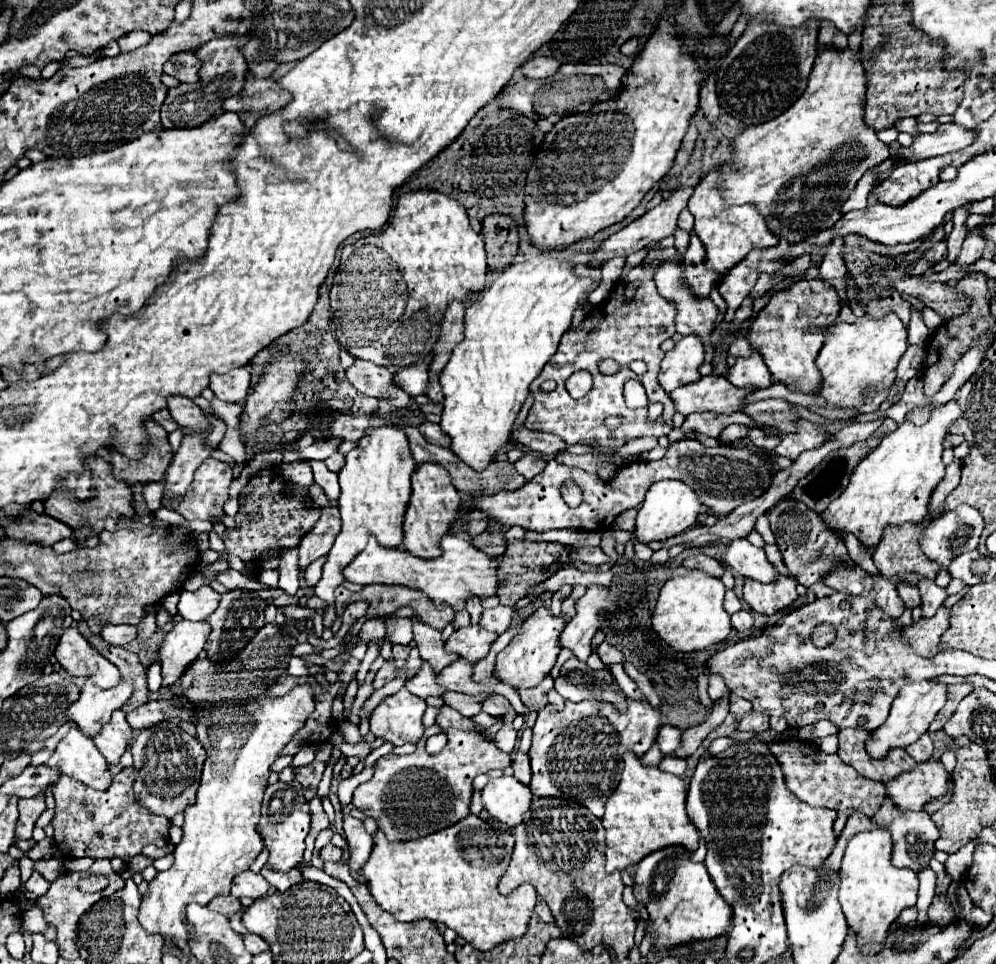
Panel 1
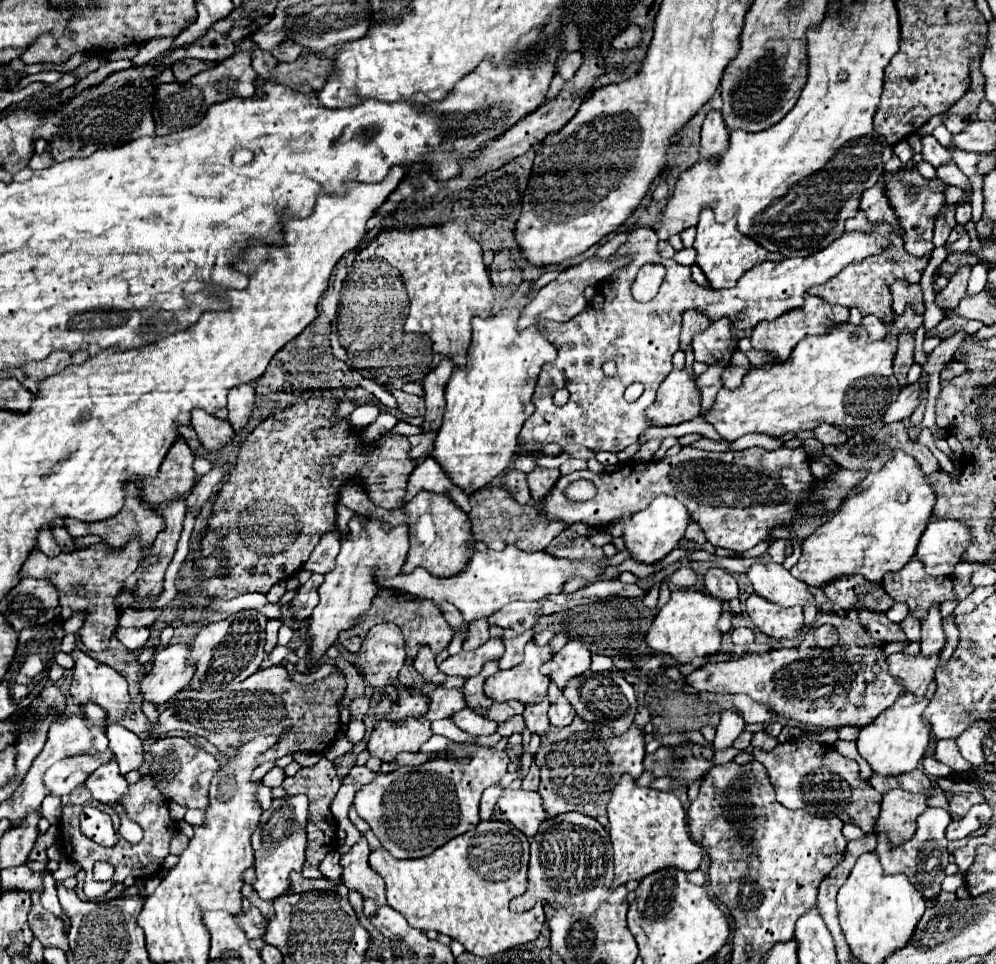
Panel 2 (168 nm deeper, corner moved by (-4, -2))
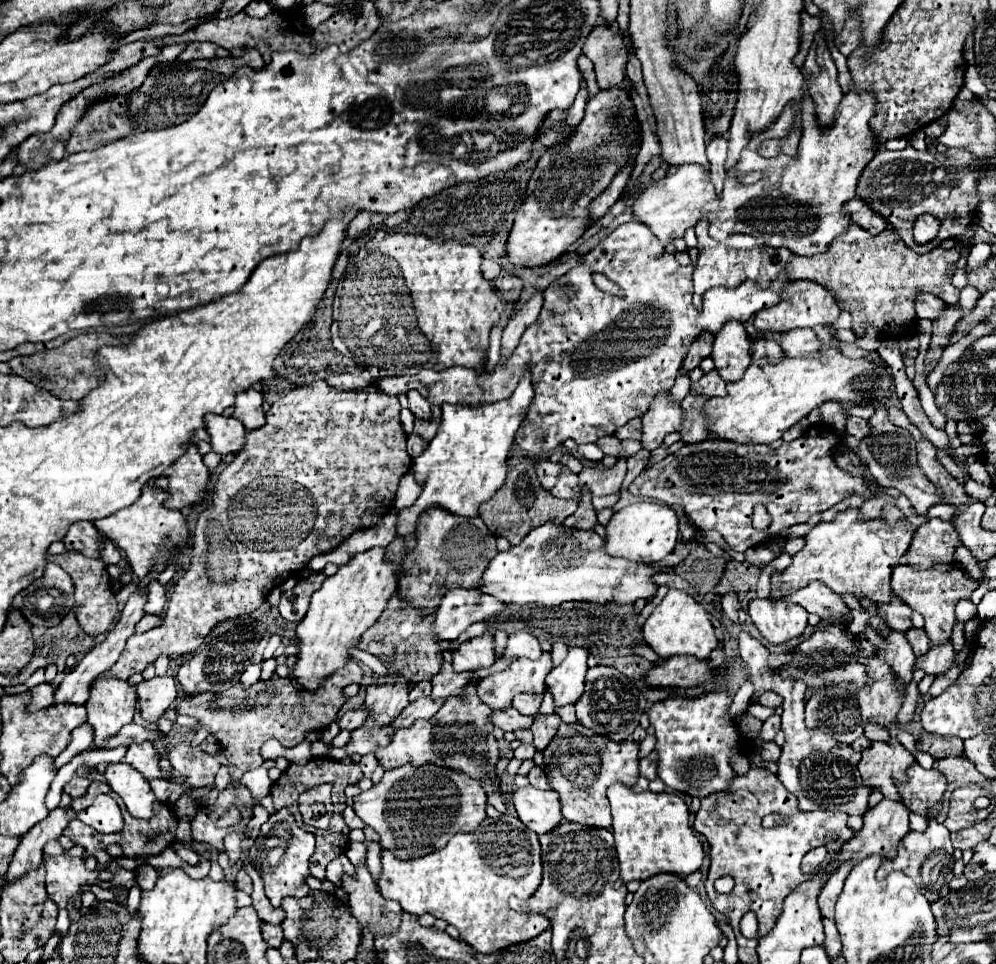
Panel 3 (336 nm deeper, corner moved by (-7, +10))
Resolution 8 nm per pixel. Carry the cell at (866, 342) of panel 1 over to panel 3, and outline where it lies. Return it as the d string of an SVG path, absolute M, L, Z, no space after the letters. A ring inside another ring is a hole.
M821 343L821 347L827 363L821 363L819 359L783 359L775 365L767 363L765 359L751 361L745 377L739 383L727 383L725 397L713 397L703 405L703 415L709 419L709 433L739 445L773 443L781 439L791 425L807 417L811 409L825 401L839 401L843 405L879 405L889 393L893 379L881 359L849 359L825 343Z

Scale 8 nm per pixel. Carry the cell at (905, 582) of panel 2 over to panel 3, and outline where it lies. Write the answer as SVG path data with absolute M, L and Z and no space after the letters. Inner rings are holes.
M899 565L893 571L891 585L893 585L893 593L903 603L907 603L913 611L923 615L925 633L931 639L931 643L941 645L941 643L947 643L951 639L953 627L957 623L957 617L955 617L957 601L969 599L971 593L979 587L979 581L973 579L971 575L967 575L957 565L941 565L941 567L929 569L929 571L915 571L915 569L909 569L905 565Z

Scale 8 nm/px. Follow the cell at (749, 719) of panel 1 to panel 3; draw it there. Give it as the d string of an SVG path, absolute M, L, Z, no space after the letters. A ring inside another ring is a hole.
M769 741L769 743L763 743L763 747L761 747L761 757L763 757L763 761L779 761L779 755L781 755L781 749L775 745L775 741Z

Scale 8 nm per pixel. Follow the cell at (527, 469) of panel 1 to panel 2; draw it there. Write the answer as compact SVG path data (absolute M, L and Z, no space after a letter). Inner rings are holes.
M536 467L534 471L528 473L528 485L530 485L530 493L532 499L538 501L538 497L542 497L542 493L546 493L546 489L550 489L550 485L554 485L554 479L560 477L558 469L544 469L544 467Z

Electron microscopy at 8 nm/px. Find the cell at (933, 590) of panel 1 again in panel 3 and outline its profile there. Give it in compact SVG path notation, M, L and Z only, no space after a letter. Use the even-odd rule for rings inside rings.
M945 643L945 645L933 645L929 653L921 655L915 663L921 671L925 671L925 675L933 675L933 677L941 677L945 675L951 665L953 665L953 645Z

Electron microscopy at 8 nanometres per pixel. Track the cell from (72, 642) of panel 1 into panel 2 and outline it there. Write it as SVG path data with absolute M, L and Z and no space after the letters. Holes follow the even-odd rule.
M78 647L70 655L74 659L74 677L70 685L70 695L74 697L76 705L94 701L102 705L106 713L110 713L108 723L120 719L126 713L130 701L126 679L112 667L82 653Z

